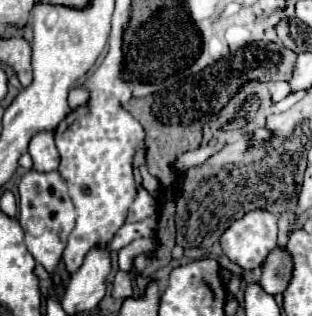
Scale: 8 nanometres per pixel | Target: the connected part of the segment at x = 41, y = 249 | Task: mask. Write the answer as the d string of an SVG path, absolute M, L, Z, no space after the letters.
M29 171L19 183L19 223L25 231L25 243L37 263L41 263L49 273L57 267L61 253L67 245L67 237L75 225L75 211L69 195L69 185L61 173L49 171Z

